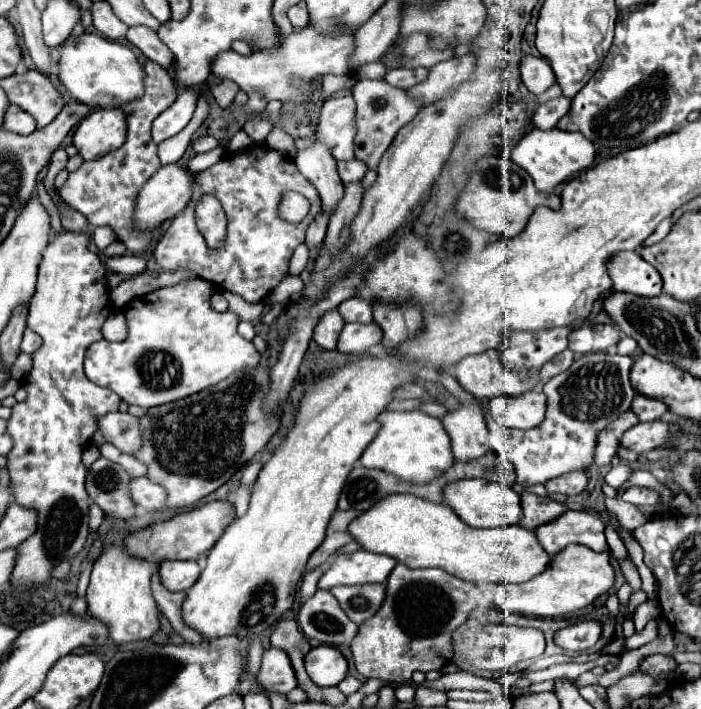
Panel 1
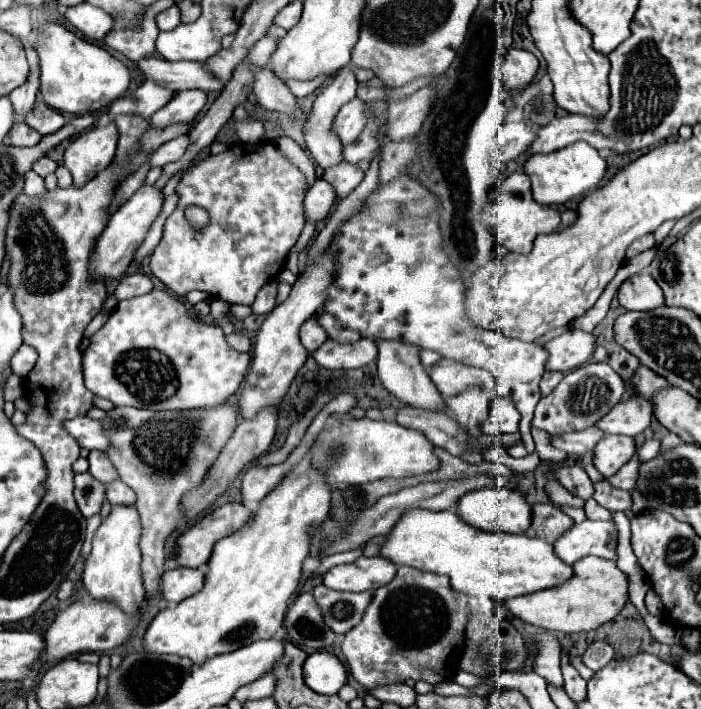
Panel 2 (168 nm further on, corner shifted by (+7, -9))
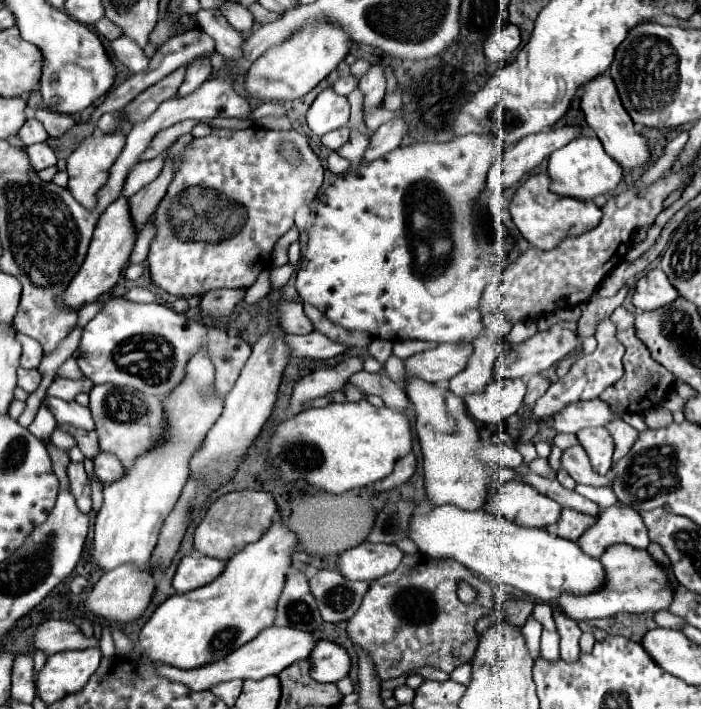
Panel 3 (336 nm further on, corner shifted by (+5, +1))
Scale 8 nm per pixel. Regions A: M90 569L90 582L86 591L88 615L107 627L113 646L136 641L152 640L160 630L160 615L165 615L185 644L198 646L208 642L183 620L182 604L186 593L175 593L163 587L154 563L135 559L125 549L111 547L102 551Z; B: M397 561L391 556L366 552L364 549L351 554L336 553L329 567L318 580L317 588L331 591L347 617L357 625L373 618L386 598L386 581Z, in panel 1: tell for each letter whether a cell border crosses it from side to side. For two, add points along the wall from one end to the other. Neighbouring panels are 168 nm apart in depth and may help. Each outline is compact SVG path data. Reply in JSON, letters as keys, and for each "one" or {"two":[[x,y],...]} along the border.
{"A":{"two":[[155,568],[151,575],[150,590],[157,609],[161,613]]},"B":{"two":[[385,583],[341,584],[335,585],[331,590]]}}

